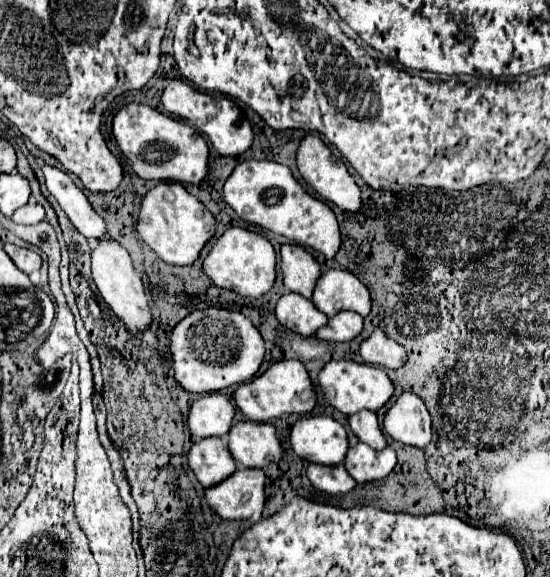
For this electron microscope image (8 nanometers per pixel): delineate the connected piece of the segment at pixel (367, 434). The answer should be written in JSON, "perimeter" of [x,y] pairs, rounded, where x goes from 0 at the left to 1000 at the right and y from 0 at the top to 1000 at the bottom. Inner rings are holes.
{"perimeter":[[[653,711],[645,718],[635,721],[635,738],[642,745],[642,752],[671,769],[678,780],[696,780],[704,773],[704,763],[689,742],[685,731],[685,718],[678,711]]]}

